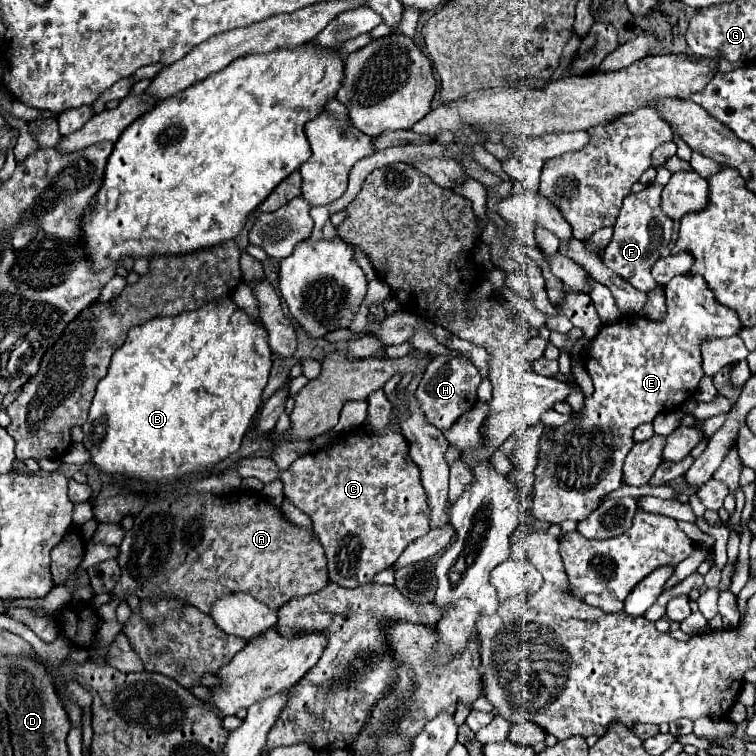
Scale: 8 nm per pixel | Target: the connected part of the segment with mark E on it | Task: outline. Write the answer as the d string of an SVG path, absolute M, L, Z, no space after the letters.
M680 274L674 276L666 286L666 316L662 322L654 322L646 316L622 316L614 324L606 324L600 328L592 348L586 356L586 372L594 382L594 394L586 398L584 412L576 414L578 422L564 424L558 428L554 440L556 450L546 460L540 462L534 470L534 506L532 514L538 520L546 520L550 524L560 524L564 520L584 520L600 502L600 498L622 484L622 466L624 458L634 446L632 432L642 422L652 422L656 414L670 412L682 406L688 398L696 394L700 380L704 378L702 370L702 342L708 338L730 338L742 332L740 316L722 306L716 298L708 282L698 274Z

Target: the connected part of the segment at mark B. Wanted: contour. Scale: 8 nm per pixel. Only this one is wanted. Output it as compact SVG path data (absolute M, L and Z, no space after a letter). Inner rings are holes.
M226 298L220 302L208 302L198 310L184 312L184 314L178 314L174 318L150 318L146 324L130 328L126 342L114 352L108 374L98 382L98 390L96 390L96 396L92 400L92 406L90 406L88 422L82 426L82 430L84 430L84 442L82 444L92 454L92 462L102 472L108 472L115 478L124 479L126 477L126 480L142 482L143 485L148 485L156 480L172 480L172 478L178 478L178 476L190 474L190 472L208 470L216 462L224 460L226 456L230 456L232 452L236 452L240 448L244 432L248 430L252 416L256 414L256 410L260 406L262 390L268 382L270 368L272 368L272 350L268 346L266 328L254 316L250 316L246 310L238 308L232 298Z

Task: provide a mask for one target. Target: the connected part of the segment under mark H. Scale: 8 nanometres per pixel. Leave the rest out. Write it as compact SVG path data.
M436 356L426 366L426 372L424 372L414 396L420 404L420 410L426 416L426 420L432 426L436 426L438 430L446 432L456 424L456 420L464 412L468 412L476 404L476 400L478 400L476 390L478 390L480 382L482 382L482 376L470 360L454 358L454 356Z

